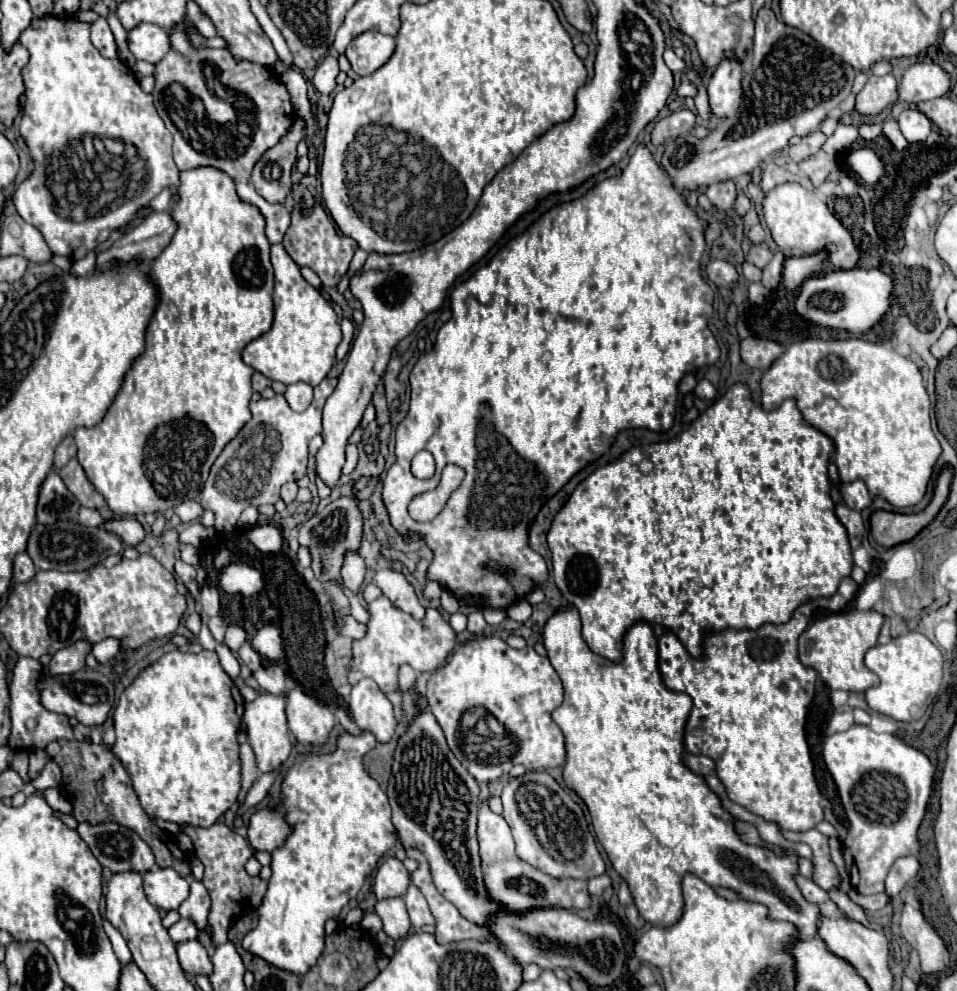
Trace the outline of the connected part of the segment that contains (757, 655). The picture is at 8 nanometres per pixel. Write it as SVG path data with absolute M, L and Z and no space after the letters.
M811 601L801 605L793 617L789 619L789 623L783 623L783 625L763 625L759 627L757 631L733 631L733 629L725 629L721 633L713 633L707 637L705 641L705 659L693 659L687 649L681 645L681 641L673 635L673 633L665 633L661 639L659 639L659 671L661 671L661 677L663 677L663 683L673 689L673 691L683 691L687 693L691 699L693 699L693 709L691 709L691 715L689 715L689 721L687 721L687 727L685 727L685 749L687 753L695 753L695 755L707 755L711 759L715 759L717 763L717 777L723 781L725 789L727 789L727 795L733 803L737 805L743 805L747 807L749 811L761 815L763 819L769 819L769 821L775 821L781 825L781 831L785 829L793 829L793 831L809 831L813 829L819 821L823 821L823 809L821 809L822 794L818 787L817 781L815 781L814 765L811 761L811 755L809 755L809 747L807 747L807 741L805 741L805 717L807 717L807 707L809 703L813 701L813 693L815 693L815 681L817 681L817 673L811 669L811 667L805 667L801 665L799 657L797 657L797 639L799 635L805 631L805 627L809 625L811 621Z

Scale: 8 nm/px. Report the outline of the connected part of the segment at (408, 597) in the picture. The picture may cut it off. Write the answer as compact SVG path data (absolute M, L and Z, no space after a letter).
M381 569L375 573L373 583L383 589L383 595L389 597L395 607L413 615L419 621L425 619L425 609L419 605L419 599L415 595L413 587L407 583L407 579L401 573L397 573L393 569Z

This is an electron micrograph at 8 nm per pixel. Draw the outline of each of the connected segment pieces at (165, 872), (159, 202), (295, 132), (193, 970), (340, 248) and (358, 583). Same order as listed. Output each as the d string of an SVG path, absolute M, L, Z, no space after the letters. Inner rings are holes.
M153 867L149 873L143 875L143 887L151 905L177 911L179 905L189 897L189 883L173 869Z
M169 188L163 189L163 191L152 199L145 207L149 207L153 211L163 212L169 211L172 199L172 191Z
M295 119L293 127L281 137L281 141L265 151L255 163L251 183L267 203L285 203L291 189L291 167L295 163L295 151L303 139L303 119Z
M197 939L187 941L187 943L177 943L177 955L179 955L179 963L185 973L211 975L213 963L211 963L205 947Z
M303 203L295 205L295 209L291 213L291 227L285 233L283 245L297 265L311 267L321 277L321 281L331 287L337 285L341 281L341 277L347 273L351 257L357 249L357 243L353 239L337 233L335 225L331 223L331 219L327 217L327 213L323 211L323 207L319 203L313 205L309 217L303 215Z
M349 553L347 559L345 559L341 575L343 575L345 587L353 595L359 595L359 591L363 587L363 579L365 579L365 563L363 563L363 559L357 553Z

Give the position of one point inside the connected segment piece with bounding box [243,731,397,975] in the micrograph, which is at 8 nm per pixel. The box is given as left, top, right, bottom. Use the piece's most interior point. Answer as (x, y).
(341, 818)

